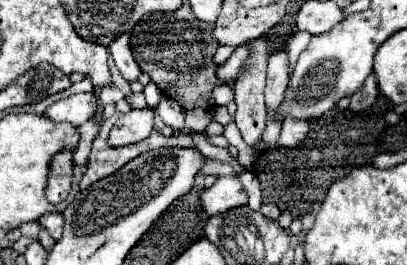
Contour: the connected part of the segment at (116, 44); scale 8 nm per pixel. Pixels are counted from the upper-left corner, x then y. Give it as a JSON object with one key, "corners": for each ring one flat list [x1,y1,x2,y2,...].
{"corners":[[124,33,120,35,118,39,114,39,110,43,110,53,112,53,112,59,118,67,118,71,128,79,128,81,136,81,140,77,140,67,138,63,134,61,132,57,132,49,130,49,130,33]]}

